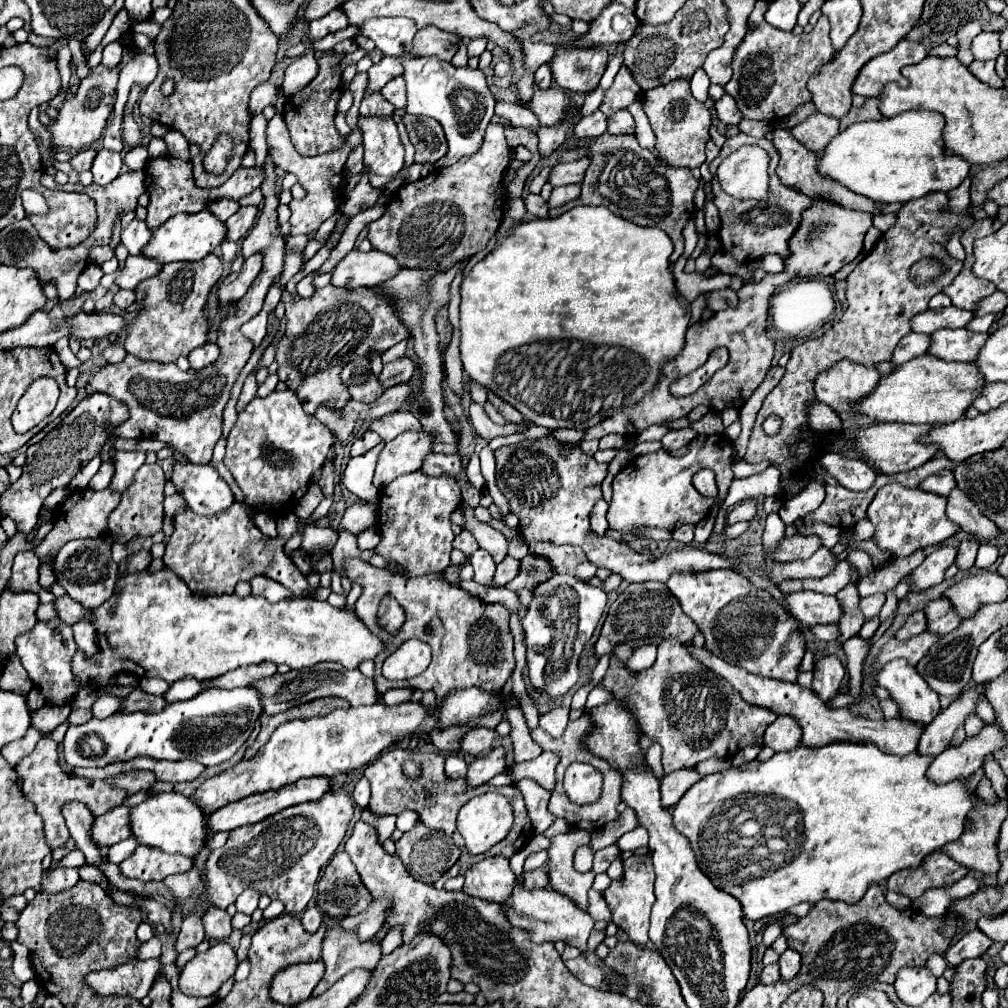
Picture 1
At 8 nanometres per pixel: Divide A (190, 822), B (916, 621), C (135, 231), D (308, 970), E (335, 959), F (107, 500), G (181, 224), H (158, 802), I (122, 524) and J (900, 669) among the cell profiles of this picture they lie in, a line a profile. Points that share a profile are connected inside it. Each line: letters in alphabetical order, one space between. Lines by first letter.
A H
B
C
D
E
F
G
I
J

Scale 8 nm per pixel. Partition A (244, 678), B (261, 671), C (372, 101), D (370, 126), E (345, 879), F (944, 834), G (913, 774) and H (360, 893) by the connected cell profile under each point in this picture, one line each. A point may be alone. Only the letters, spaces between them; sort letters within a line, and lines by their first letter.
A B
C
D
E H
F G

